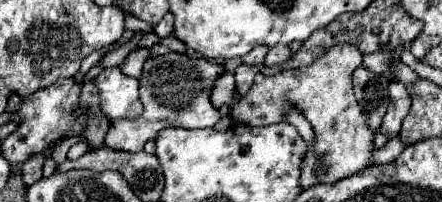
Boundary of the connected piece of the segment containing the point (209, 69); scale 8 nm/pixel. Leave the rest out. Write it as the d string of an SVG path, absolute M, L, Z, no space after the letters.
M168 53L148 59L140 77L140 101L144 111L140 117L130 121L112 121L104 137L104 147L116 151L142 151L144 143L152 141L156 133L166 127L214 127L214 123L220 119L220 113L210 103L210 89L222 71L222 65L216 65L204 57L198 59L180 53Z

